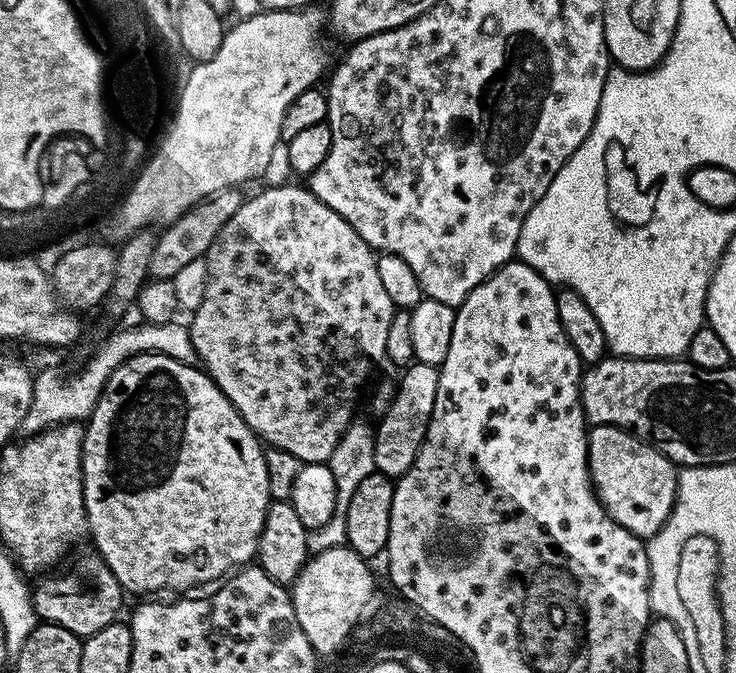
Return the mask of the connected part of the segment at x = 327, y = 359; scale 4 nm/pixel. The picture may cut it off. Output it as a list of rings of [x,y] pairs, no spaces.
[[[280,184],[257,196],[249,195],[209,246],[206,255],[206,294],[202,294],[202,306],[191,313],[188,324],[190,342],[196,351],[197,361],[265,445],[286,450],[286,454],[294,454],[294,458],[298,458],[301,464],[323,464],[331,458],[344,431],[351,426],[357,415],[356,403],[360,400],[364,383],[371,378],[376,363],[386,357],[386,333],[390,331],[390,318],[394,318],[398,309],[390,302],[390,294],[386,294],[382,286],[376,257],[374,249],[360,237],[354,226],[350,226],[350,222],[346,222],[346,218],[342,218],[342,214],[330,210],[330,206],[326,206],[326,202],[308,191],[307,187],[300,185],[299,188],[296,184]]]

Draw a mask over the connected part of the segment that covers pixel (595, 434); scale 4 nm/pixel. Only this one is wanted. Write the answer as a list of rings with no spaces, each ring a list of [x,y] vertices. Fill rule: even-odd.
[[[597,424],[588,430],[588,473],[592,479],[592,488],[596,491],[603,504],[606,514],[630,530],[630,534],[640,537],[647,542],[662,528],[666,518],[672,513],[676,505],[676,491],[678,490],[678,468],[666,454],[662,454],[652,444],[640,440],[627,428]]]

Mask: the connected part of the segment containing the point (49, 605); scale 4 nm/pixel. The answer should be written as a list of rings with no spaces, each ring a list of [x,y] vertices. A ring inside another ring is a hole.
[[[89,550],[77,560],[71,560],[67,561],[68,568],[61,567],[37,579],[40,581],[31,589],[32,606],[37,617],[45,624],[57,624],[81,638],[93,636],[102,630],[102,626],[117,623],[119,616],[116,615],[124,604],[126,593],[99,552]]]

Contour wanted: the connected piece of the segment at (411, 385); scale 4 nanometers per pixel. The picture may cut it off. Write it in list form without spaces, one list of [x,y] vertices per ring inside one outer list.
[[[435,364],[408,365],[399,373],[400,381],[395,381],[392,401],[379,417],[380,425],[374,428],[374,462],[375,471],[383,476],[399,478],[410,470],[422,442],[426,438],[426,430],[430,426],[430,418],[434,414],[434,398],[438,398],[438,378],[440,369]]]

